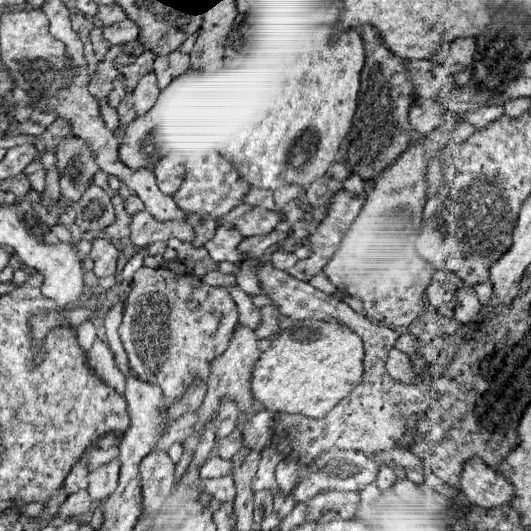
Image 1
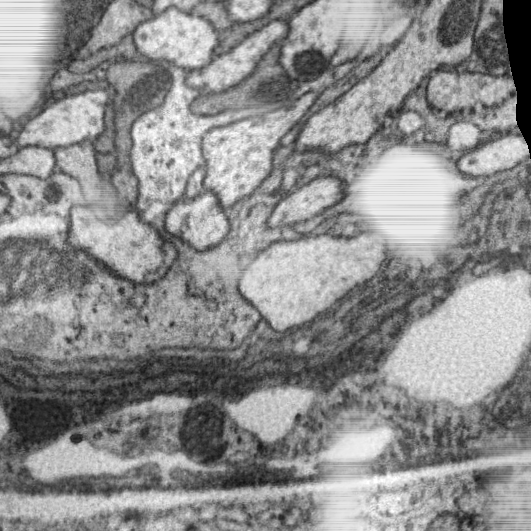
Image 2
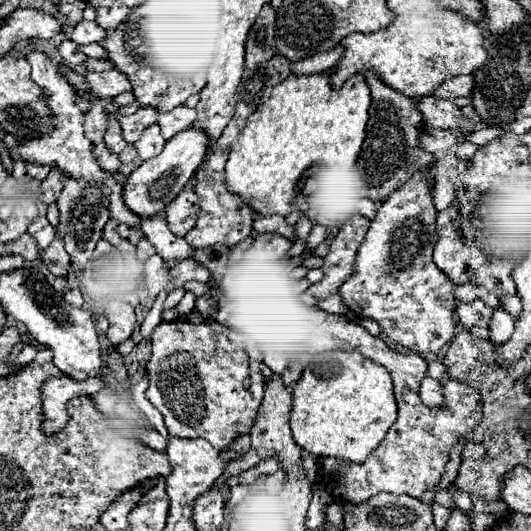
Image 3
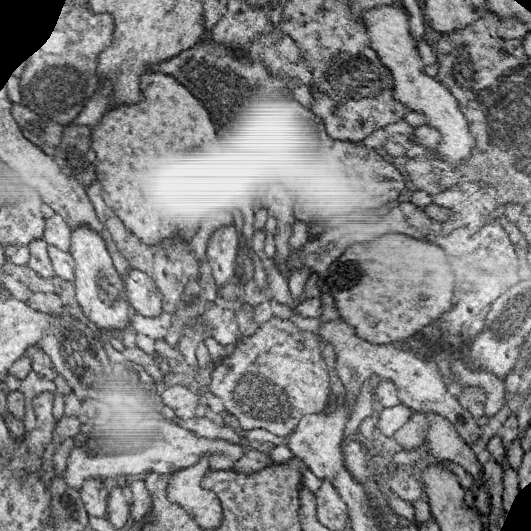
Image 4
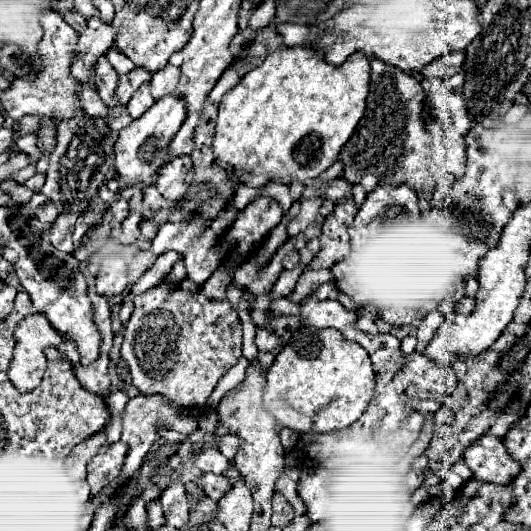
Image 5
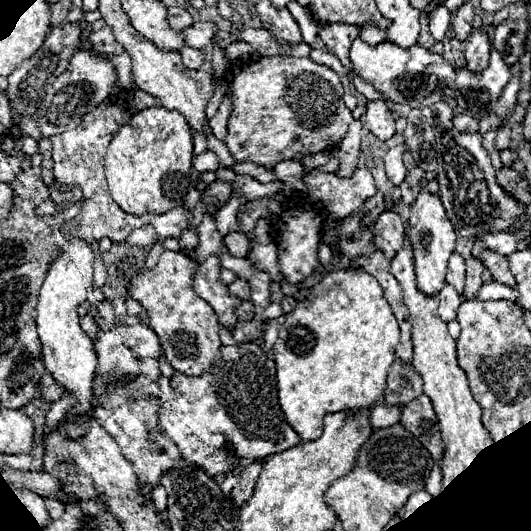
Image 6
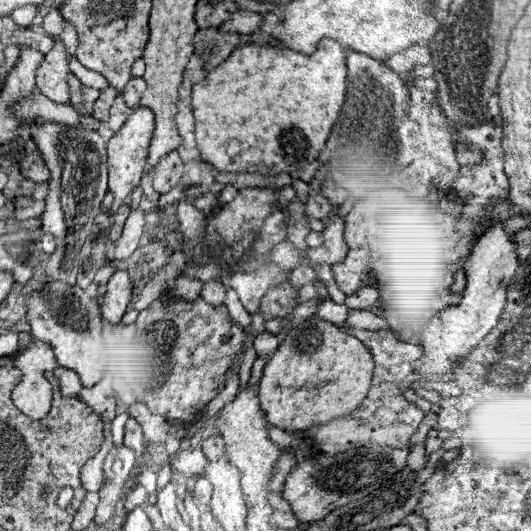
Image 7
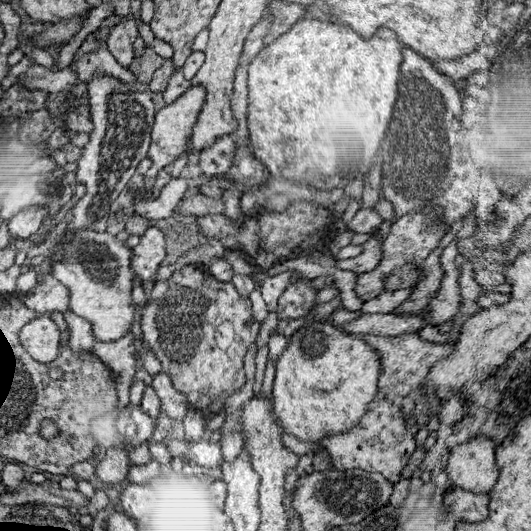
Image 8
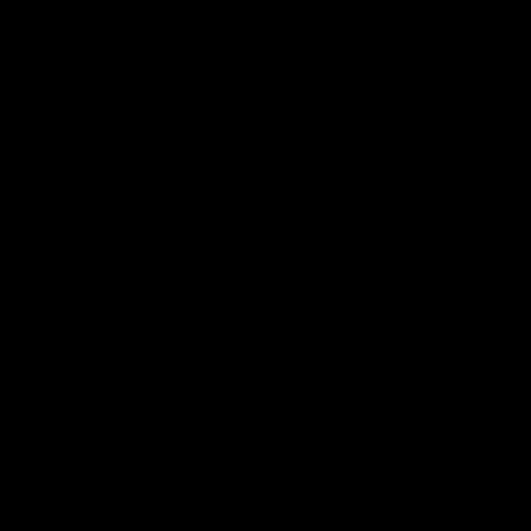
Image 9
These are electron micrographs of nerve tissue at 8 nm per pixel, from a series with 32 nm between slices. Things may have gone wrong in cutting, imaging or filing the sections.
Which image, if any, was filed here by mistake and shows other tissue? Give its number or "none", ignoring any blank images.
2

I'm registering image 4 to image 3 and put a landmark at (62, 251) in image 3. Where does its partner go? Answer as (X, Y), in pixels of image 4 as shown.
(93, 401)

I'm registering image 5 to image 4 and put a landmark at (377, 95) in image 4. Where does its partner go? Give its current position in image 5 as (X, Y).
(473, 248)

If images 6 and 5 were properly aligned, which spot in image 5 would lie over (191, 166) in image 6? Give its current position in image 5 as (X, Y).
(282, 350)

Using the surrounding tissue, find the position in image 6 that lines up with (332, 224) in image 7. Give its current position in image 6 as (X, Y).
(222, 304)

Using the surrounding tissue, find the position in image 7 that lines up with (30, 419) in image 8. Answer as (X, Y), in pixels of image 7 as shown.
(26, 483)

